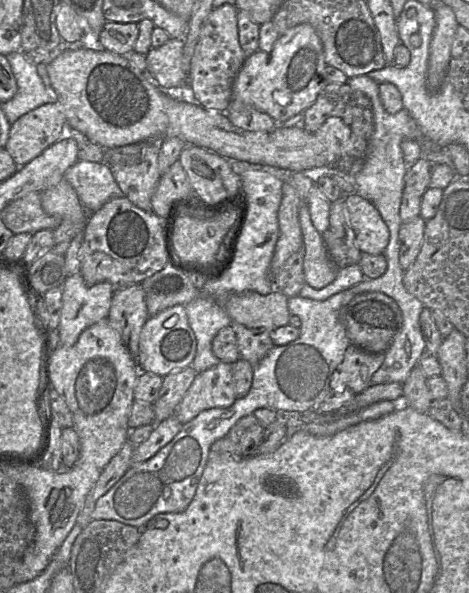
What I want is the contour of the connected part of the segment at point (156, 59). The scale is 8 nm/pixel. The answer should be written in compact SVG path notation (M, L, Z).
M170 38L158 48L151 48L146 54L146 70L160 86L171 88L187 83L184 71L184 38Z

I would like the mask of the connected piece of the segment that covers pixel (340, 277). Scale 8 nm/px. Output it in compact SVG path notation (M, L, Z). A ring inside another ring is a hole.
M351 264L338 269L336 278L326 287L315 289L305 283L298 295L304 298L323 301L361 282L363 279L365 277L359 264Z

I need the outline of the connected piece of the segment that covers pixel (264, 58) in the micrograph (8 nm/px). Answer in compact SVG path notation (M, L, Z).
M307 23L290 28L269 52L256 51L247 57L232 87L232 101L268 114L277 123L303 113L327 85L323 45Z

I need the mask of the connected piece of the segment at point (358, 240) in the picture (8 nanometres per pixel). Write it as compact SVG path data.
M358 193L343 196L355 244L361 253L383 254L389 242L389 230L379 211Z

